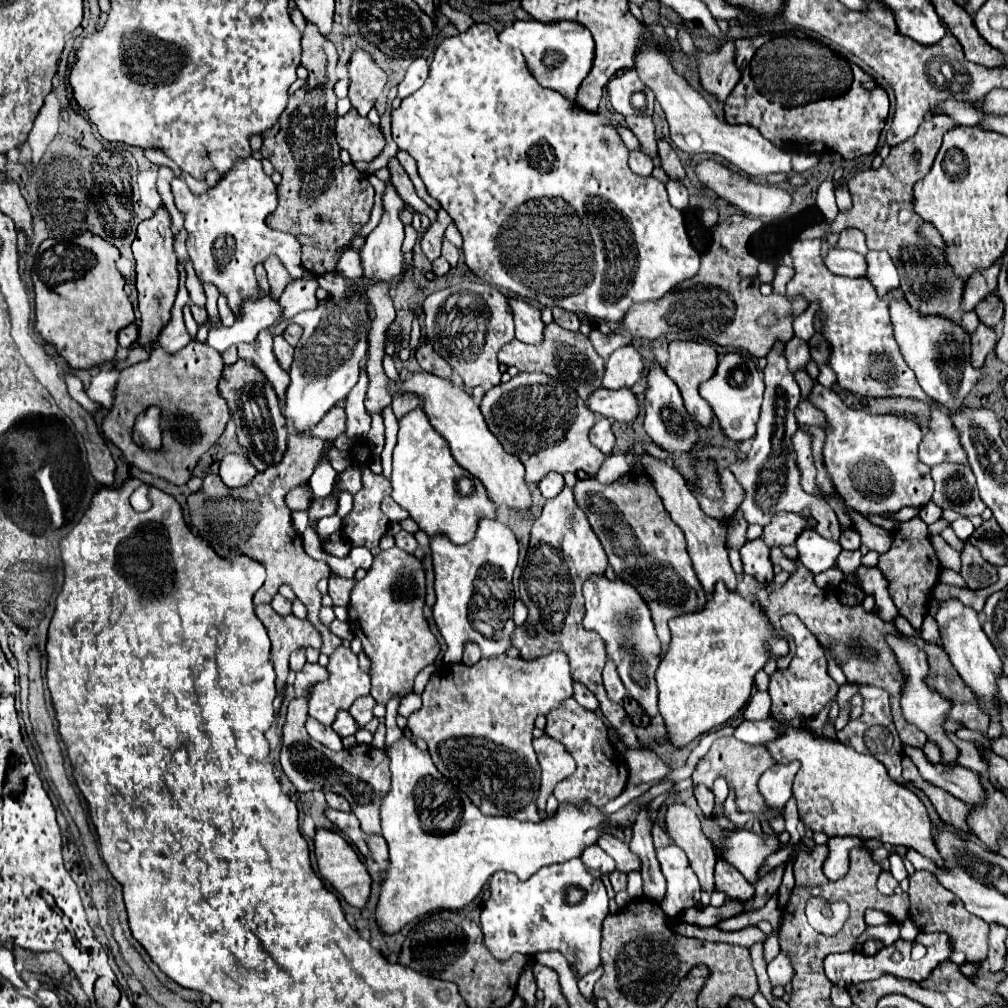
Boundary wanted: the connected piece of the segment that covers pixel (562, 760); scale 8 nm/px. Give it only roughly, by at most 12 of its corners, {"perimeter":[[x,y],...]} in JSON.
{"perimeter":[[535,738],[533,748],[541,764],[537,808],[557,782],[575,772],[575,760],[557,740]]}

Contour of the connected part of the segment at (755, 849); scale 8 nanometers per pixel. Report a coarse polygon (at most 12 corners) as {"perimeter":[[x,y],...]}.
{"perimeter":[[733,830],[719,858],[749,884],[781,846],[779,834]]}

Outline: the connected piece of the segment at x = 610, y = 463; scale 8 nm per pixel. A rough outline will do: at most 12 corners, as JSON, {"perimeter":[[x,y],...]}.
{"perimeter":[[625,454],[605,458],[595,478],[611,484],[629,472]]}

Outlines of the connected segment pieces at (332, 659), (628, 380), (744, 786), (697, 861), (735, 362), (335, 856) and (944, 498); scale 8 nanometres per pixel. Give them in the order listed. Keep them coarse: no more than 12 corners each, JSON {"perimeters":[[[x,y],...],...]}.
{"perimeters":[[[339,646],[329,656],[329,678],[309,700],[309,716],[331,726],[371,692],[357,656]],[[635,346],[619,348],[605,364],[605,388],[631,388],[645,374]],[[717,738],[693,786],[719,774],[735,786],[741,812],[763,814],[757,780],[771,766],[765,746]],[[685,804],[667,808],[667,832],[713,894],[715,846]],[[727,352],[699,386],[721,432],[755,436],[763,372],[745,352]],[[317,830],[321,876],[355,908],[365,908],[371,876],[349,842]],[[939,464],[933,502],[963,516],[985,510],[969,466]]]}

